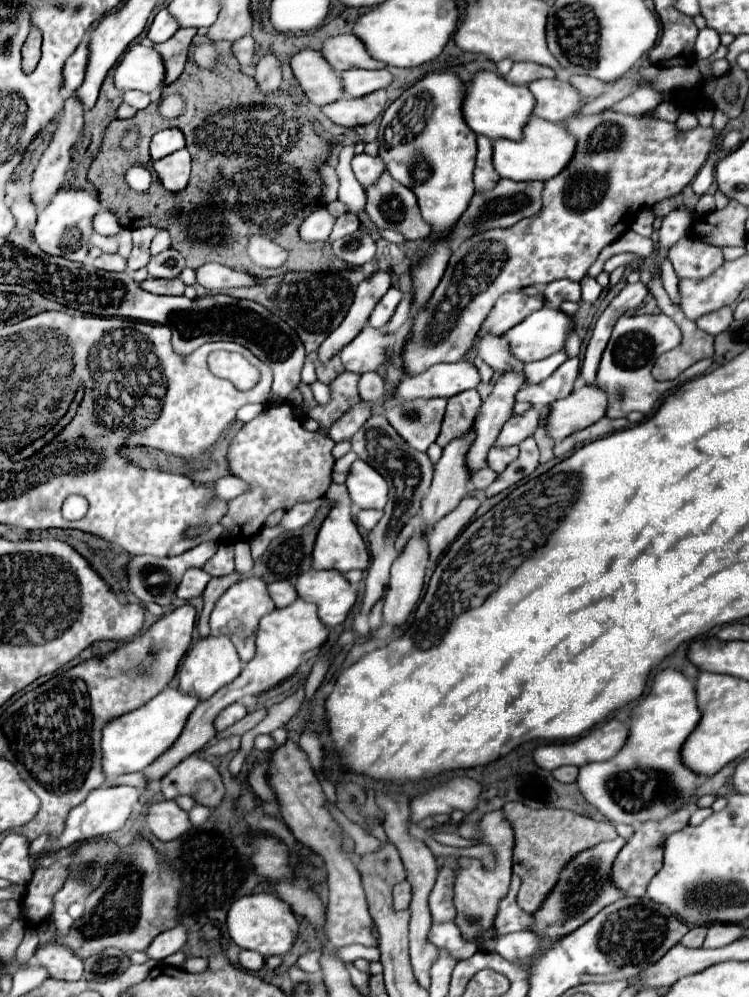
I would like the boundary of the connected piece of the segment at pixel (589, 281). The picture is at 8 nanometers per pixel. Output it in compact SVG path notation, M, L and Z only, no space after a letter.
M584 277L580 285L582 285L582 301L586 303L594 303L602 293L602 287L596 283L594 277Z

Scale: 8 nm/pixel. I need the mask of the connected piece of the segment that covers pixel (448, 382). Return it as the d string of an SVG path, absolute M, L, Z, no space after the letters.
M468 361L458 363L440 363L432 365L418 377L406 377L396 389L396 397L404 401L412 399L450 399L454 393L462 393L468 389L476 389L480 383L480 375L476 367Z

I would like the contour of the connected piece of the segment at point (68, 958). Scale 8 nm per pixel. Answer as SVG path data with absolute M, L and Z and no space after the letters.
M44 945L34 955L48 969L50 977L78 981L84 975L84 961L72 949L66 949L66 945Z

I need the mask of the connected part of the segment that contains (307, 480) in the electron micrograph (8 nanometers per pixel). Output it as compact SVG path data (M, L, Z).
M274 403L246 423L230 443L228 469L238 479L250 485L248 491L234 497L228 503L228 511L222 517L226 527L226 541L244 541L256 535L266 517L274 509L290 509L300 501L316 501L326 495L332 483L332 455L334 441L322 431L306 431L296 417L290 403Z

